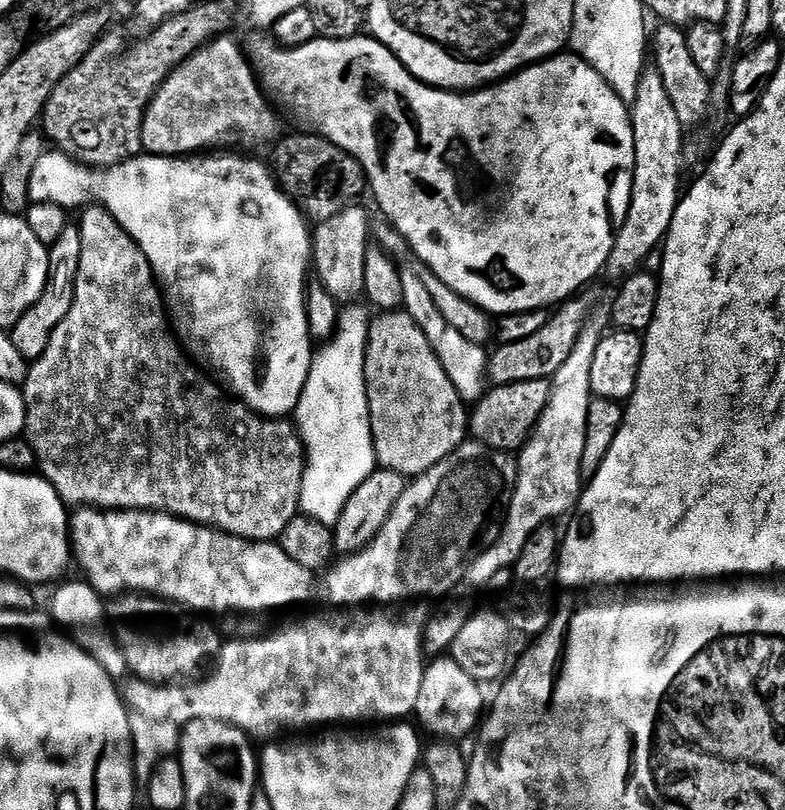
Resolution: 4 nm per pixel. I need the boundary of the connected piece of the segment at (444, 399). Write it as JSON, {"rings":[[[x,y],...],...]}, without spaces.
{"rings":[[[381,312],[375,318],[377,320],[373,319],[368,325],[368,339],[364,346],[364,381],[376,463],[381,469],[397,472],[405,478],[415,478],[433,468],[459,444],[465,443],[466,408],[446,370],[442,370],[430,342],[426,342],[426,334],[422,334],[408,312]]]}

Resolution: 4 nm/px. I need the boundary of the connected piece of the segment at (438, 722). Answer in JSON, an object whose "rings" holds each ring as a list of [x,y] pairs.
{"rings":[[[450,656],[433,659],[426,667],[418,699],[415,703],[415,717],[421,724],[440,740],[459,741],[479,723],[482,708],[482,696],[479,693],[479,681],[471,679],[466,670],[462,670]]]}

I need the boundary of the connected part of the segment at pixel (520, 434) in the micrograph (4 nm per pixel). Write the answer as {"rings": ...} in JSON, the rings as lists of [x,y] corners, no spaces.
{"rings":[[[530,380],[492,386],[485,391],[479,400],[475,401],[470,412],[470,436],[473,441],[485,444],[487,448],[519,449],[524,441],[529,439],[534,427],[539,423],[540,415],[547,404],[550,391],[548,380]]]}

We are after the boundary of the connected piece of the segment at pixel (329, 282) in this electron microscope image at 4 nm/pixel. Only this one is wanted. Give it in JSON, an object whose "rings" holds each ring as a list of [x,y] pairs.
{"rings":[[[350,206],[330,215],[317,228],[315,225],[312,233],[312,264],[317,279],[339,301],[358,296],[364,288],[365,254],[370,246],[367,212],[358,206]]]}

